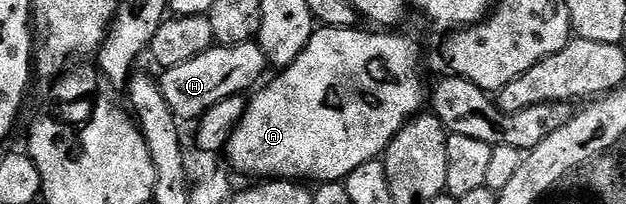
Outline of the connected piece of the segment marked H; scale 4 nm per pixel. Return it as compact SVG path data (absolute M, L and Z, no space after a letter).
M254 41L239 45L215 44L208 51L196 55L196 59L188 59L188 63L180 63L180 67L165 70L160 84L164 99L168 107L172 107L175 117L194 123L204 115L204 111L208 111L208 107L216 107L220 99L228 99L237 93L245 94L246 89L253 90L265 69L268 69L266 56Z

